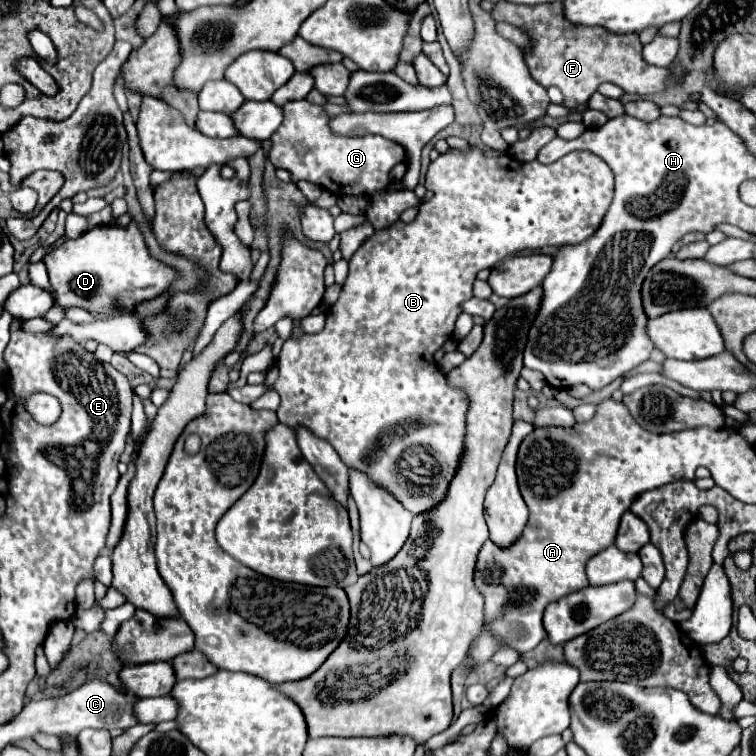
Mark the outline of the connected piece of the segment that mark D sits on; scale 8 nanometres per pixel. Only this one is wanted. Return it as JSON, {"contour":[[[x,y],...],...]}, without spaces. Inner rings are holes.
{"contour":[[[134,221],[128,227],[94,227],[74,241],[64,241],[60,247],[44,255],[44,265],[52,289],[58,293],[62,307],[52,307],[42,318],[56,325],[64,315],[64,307],[82,307],[90,313],[106,313],[114,305],[134,309],[138,303],[164,293],[174,281],[174,269],[150,257],[142,233]]]}

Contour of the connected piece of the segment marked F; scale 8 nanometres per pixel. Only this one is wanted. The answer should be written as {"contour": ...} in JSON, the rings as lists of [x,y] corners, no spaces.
{"contour":[[[508,1],[496,3],[496,9],[492,11],[492,17],[496,21],[506,21],[512,23],[520,29],[524,29],[530,39],[532,39],[532,49],[526,51],[526,65],[532,73],[532,77],[544,85],[556,85],[564,95],[564,107],[574,111],[578,105],[584,105],[590,95],[598,89],[600,83],[610,81],[618,85],[624,93],[638,93],[638,95],[648,95],[648,93],[658,93],[664,89],[664,85],[670,79],[670,71],[662,67],[654,67],[642,59],[642,43],[638,35],[612,35],[610,31],[604,31],[604,27],[576,27],[574,23],[568,23],[564,19],[564,5],[562,1],[556,3],[540,3],[536,7],[524,7]]]}

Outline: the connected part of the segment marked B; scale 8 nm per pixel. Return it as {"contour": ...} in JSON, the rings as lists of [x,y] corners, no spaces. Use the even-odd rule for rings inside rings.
{"contour":[[[470,145],[468,151],[448,149],[436,161],[432,161],[428,167],[428,173],[426,173],[426,185],[434,191],[434,197],[420,207],[420,213],[412,223],[408,223],[408,225],[394,223],[388,229],[376,231],[354,253],[354,257],[350,259],[350,273],[342,287],[340,299],[326,313],[326,327],[316,335],[302,335],[296,339],[288,339],[284,343],[282,353],[280,353],[280,373],[274,383],[274,389],[278,391],[278,395],[282,399],[280,407],[278,407],[280,423],[284,423],[292,429],[302,425],[302,427],[310,429],[316,437],[326,439],[334,447],[334,451],[340,455],[340,459],[344,461],[346,467],[364,471],[374,483],[378,483],[378,487],[384,487],[388,493],[396,495],[400,499],[400,503],[404,503],[404,509],[408,509],[412,515],[422,515],[424,511],[430,511],[436,503],[440,503],[440,499],[444,497],[444,491],[448,491],[448,483],[452,481],[452,475],[456,475],[460,455],[464,453],[464,427],[466,427],[466,413],[468,413],[468,395],[464,389],[456,389],[456,387],[448,385],[444,373],[438,371],[434,353],[452,337],[454,323],[456,323],[458,315],[462,313],[462,303],[472,299],[472,283],[476,279],[476,273],[486,267],[494,267],[498,261],[508,257],[508,253],[514,255],[516,251],[524,251],[524,249],[534,251],[544,245],[562,247],[562,245],[574,245],[574,243],[586,241],[596,231],[596,227],[600,225],[600,221],[604,219],[604,213],[608,211],[608,207],[612,203],[614,175],[610,171],[610,167],[598,155],[592,155],[590,151],[574,151],[562,159],[558,159],[552,165],[542,165],[540,161],[524,163],[510,155],[486,157],[480,147]],[[406,421],[418,421],[418,427],[406,429],[406,435],[402,435],[402,437],[392,433],[392,443],[382,447],[380,445],[382,433],[392,431],[394,427],[404,425]],[[372,451],[378,451],[378,457],[372,459],[370,457]]]}

